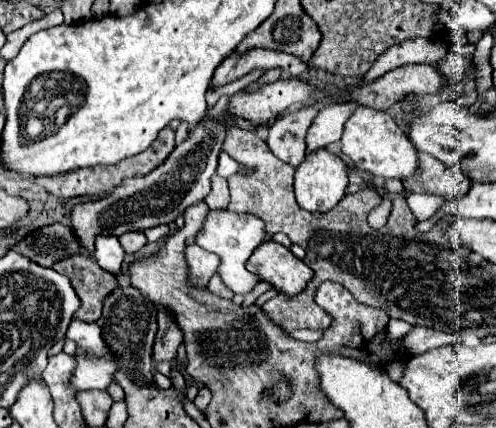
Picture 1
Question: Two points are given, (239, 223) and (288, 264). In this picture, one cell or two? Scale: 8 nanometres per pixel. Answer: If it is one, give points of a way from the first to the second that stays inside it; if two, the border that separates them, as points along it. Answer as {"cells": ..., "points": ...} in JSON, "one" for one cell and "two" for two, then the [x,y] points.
{"cells":"two","points":[[260,281],[256,274],[249,272],[246,263],[251,257],[253,250],[263,242]]}

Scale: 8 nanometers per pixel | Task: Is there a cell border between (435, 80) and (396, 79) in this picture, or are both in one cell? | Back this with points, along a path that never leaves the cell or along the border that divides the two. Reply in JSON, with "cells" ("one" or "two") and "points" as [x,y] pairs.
{"cells":"one","points":[[415,78]]}

